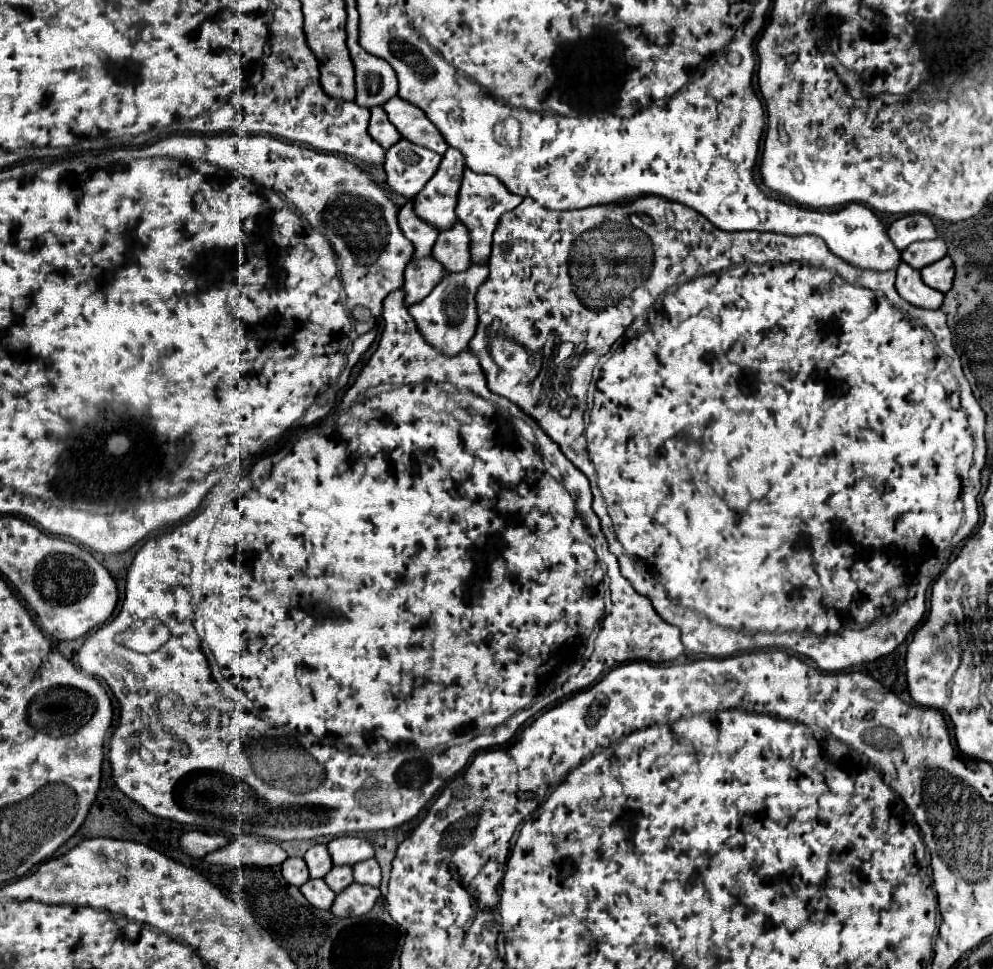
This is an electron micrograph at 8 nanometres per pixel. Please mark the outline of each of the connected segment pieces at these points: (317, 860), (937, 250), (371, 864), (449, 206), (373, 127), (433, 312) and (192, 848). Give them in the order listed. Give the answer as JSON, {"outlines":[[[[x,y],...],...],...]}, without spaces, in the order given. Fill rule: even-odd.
{"outlines":[[[[313,845],[303,859],[307,863],[311,879],[323,879],[333,869],[329,853],[325,853],[325,845]]],[[[937,237],[933,241],[917,241],[917,243],[909,245],[901,253],[901,259],[907,265],[911,265],[913,269],[923,269],[923,267],[939,261],[945,255],[947,255],[947,243],[943,237]]],[[[375,859],[355,863],[355,865],[353,865],[353,877],[353,883],[363,883],[363,885],[379,887],[379,883],[381,883],[381,869],[379,869],[379,863],[377,863]]],[[[447,149],[437,173],[413,199],[413,211],[417,217],[429,225],[433,223],[437,231],[447,231],[457,223],[455,205],[463,169],[463,155],[457,149]]],[[[373,107],[373,109],[371,109],[369,135],[371,135],[373,141],[377,141],[383,149],[389,149],[393,143],[397,143],[397,141],[401,139],[401,135],[397,135],[397,131],[395,131],[395,127],[389,123],[389,119],[385,119],[385,111],[381,111],[381,107]]],[[[475,265],[469,267],[469,271],[463,271],[461,275],[447,275],[441,279],[441,283],[419,303],[409,307],[409,315],[417,323],[419,333],[423,339],[439,349],[443,355],[457,355],[463,349],[467,349],[471,337],[475,335],[477,327],[477,309],[475,309],[475,293],[479,283],[483,283],[489,275],[487,265]]],[[[187,831],[179,837],[179,849],[193,859],[201,859],[207,853],[221,849],[225,843],[229,843],[229,837],[207,831]]]]}

